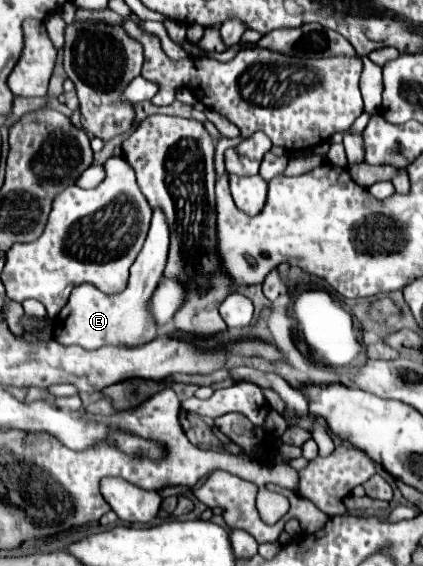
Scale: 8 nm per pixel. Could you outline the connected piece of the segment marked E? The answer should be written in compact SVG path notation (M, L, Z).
M154 211L152 225L146 237L146 243L136 257L134 265L130 267L130 279L124 291L106 295L98 291L90 283L82 283L72 289L70 301L54 319L54 339L60 345L80 345L88 351L98 349L102 345L116 345L116 347L138 347L154 341L158 337L158 325L150 311L150 301L158 283L164 275L166 255L168 255L168 229L162 211Z

